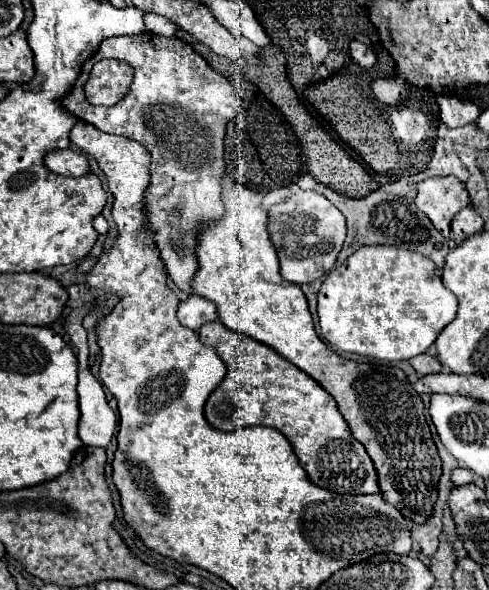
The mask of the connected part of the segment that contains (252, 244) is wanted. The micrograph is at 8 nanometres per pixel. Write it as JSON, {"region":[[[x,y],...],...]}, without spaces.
{"region":[[[223,173],[221,187],[223,187],[221,199],[225,203],[225,215],[215,221],[205,221],[197,229],[195,251],[197,251],[199,267],[191,279],[193,293],[217,305],[221,323],[225,323],[233,331],[239,331],[257,341],[263,341],[265,345],[281,353],[287,361],[295,363],[299,369],[311,375],[337,401],[341,415],[351,425],[353,437],[365,445],[379,473],[379,487],[381,487],[385,501],[401,509],[401,513],[407,519],[415,523],[423,523],[431,515],[433,505],[437,501],[437,481],[441,477],[441,459],[431,439],[429,425],[423,417],[423,401],[419,393],[415,393],[413,385],[409,383],[407,375],[401,369],[343,359],[319,339],[301,287],[287,283],[279,273],[279,257],[275,253],[275,247],[271,247],[271,237],[267,233],[267,209],[263,209],[261,205],[265,193],[241,187],[229,173]]]}

